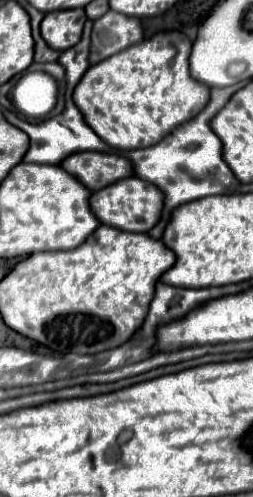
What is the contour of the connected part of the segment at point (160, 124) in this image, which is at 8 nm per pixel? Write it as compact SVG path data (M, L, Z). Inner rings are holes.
M158 32L152 38L90 66L74 90L74 102L88 126L112 148L136 150L158 144L158 140L170 134L176 126L192 120L208 104L210 88L190 76L190 48L192 42L182 32Z

